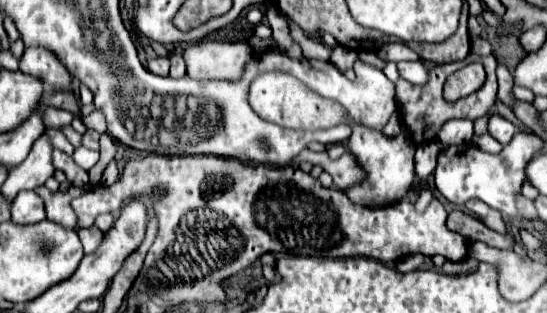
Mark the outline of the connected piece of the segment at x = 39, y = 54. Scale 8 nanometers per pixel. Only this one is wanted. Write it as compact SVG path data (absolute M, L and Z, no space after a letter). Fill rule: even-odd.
M26 48L20 60L20 70L24 74L32 74L42 82L50 84L54 90L72 90L70 72L58 62L58 58L46 48Z

